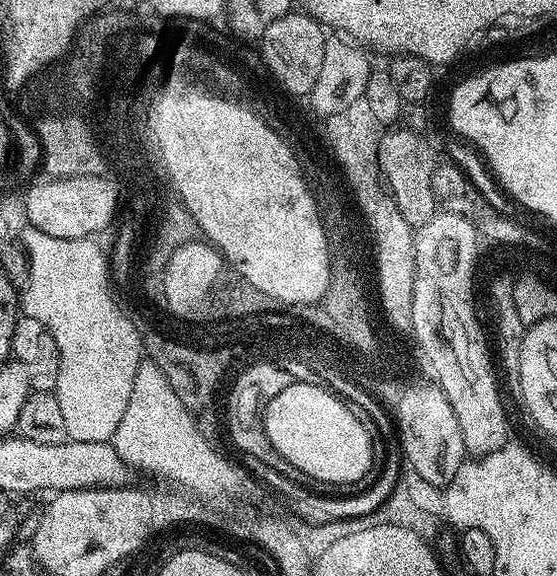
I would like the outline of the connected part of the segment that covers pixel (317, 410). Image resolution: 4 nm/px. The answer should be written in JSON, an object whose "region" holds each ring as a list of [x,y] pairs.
{"region":[[[296,382],[284,387],[275,395],[262,414],[262,424],[272,447],[292,467],[296,467],[310,481],[324,483],[352,483],[367,476],[375,468],[374,445],[370,442],[370,433],[365,429],[363,418],[342,397],[335,395],[327,388],[319,385],[309,385],[306,382]]]}

